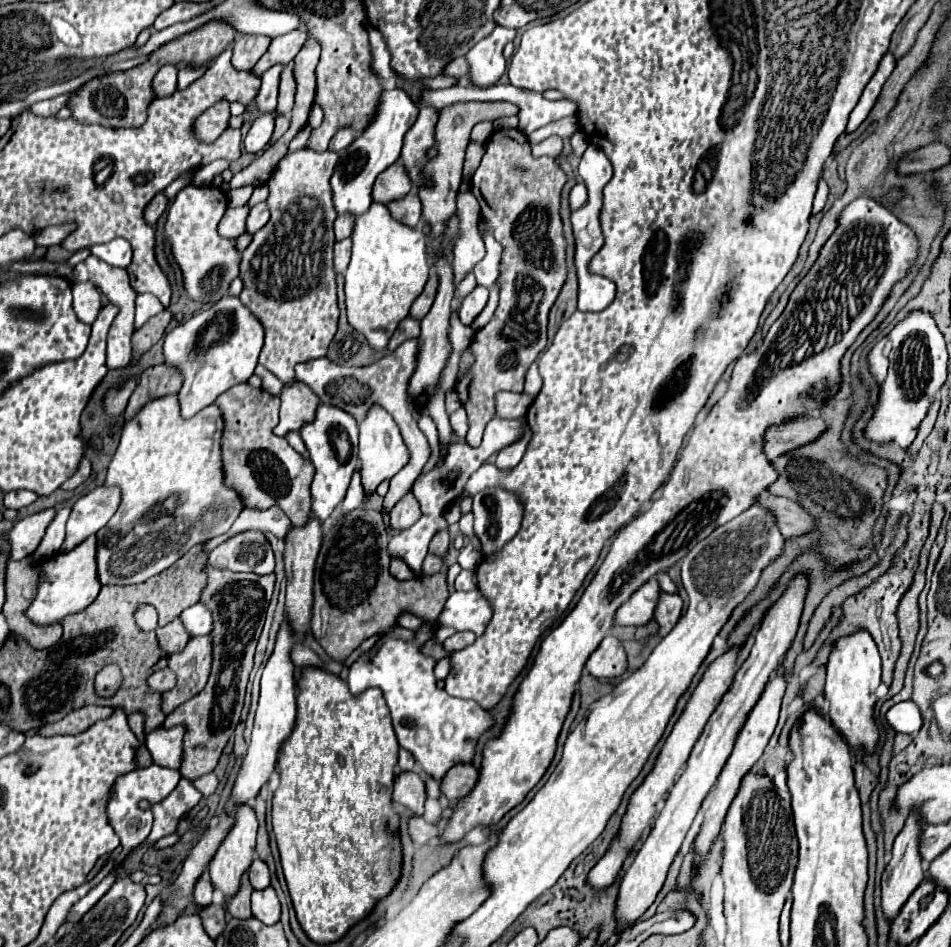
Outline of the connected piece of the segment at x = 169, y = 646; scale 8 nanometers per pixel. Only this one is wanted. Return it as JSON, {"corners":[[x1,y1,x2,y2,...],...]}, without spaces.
{"corners":[[171,621,165,627,157,627,157,641,159,641,161,649,169,655,179,653,187,645,189,639,191,639,191,635,185,631,181,621]]}

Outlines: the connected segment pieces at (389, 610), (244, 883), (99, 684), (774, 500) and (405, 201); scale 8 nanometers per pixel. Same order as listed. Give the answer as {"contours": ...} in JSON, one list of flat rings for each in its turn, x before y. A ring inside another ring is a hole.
{"contours":[[[357,507,353,513,347,513,345,517,339,517,329,533,325,535,321,543,321,551,317,555,315,563,315,583,313,583,313,617,311,617,311,631,317,639,317,643,339,663,345,663,345,659,369,637,379,633,393,633,399,629,397,619,403,613,411,613,417,617,437,617,449,597,447,593,447,569,443,567,433,577,419,577,409,581,399,581,389,575,389,551,387,551,389,535,383,525,383,517,379,511]],[[241,877,241,889,237,895,233,895,233,899,227,901,227,911,231,917,239,917,239,919,247,919,251,917,251,905,249,905,249,897,251,897,253,887,249,885,247,877]],[[108,664,96,675,95,690,99,696,109,698,119,689,122,676,116,669,116,664]],[[761,495,755,505,761,505,769,513,773,513,783,537,801,535,801,533,809,531,813,525,809,513,797,501,789,501,785,497,777,497,777,495]],[[411,191,407,197,403,197,399,201,391,201,387,207,389,207,391,215,397,221,405,223,407,227,417,227,421,221,421,201,415,191]]]}

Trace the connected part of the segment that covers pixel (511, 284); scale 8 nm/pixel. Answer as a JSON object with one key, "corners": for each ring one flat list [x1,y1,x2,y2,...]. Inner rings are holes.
{"corners":[[499,129,495,135,491,135,485,141,485,155,471,179,471,191,481,205,483,233,493,235,503,245,503,255,501,255,499,279,497,279,499,305,497,305,491,321,475,333,475,337,469,345,469,351,473,353,473,359,475,359,469,373,465,373,455,383,459,401,465,407,467,417,469,417,469,431,467,431,465,439,471,447,481,445,483,429,493,419,493,413,495,413,493,395,497,391,521,393,529,365,537,359,537,355,547,345,547,313,567,277,565,239,563,239,561,217,559,217,559,193,561,193,561,187,565,181,567,181,567,177,559,169,555,159,551,159,551,157,535,159,531,155,527,135,521,133,519,129]]}

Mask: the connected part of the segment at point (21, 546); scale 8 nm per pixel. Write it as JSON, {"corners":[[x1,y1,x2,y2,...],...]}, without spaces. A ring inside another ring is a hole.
{"corners":[[45,509,41,513,17,521,11,531,3,533,3,539,9,541,11,545,11,559,23,559,29,553,33,553,53,517,55,517,55,509]]}

